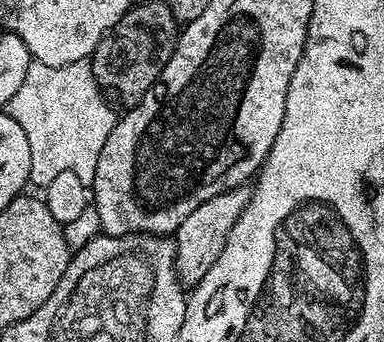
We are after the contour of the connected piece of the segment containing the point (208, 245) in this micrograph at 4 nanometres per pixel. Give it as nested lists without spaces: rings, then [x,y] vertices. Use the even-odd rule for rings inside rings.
[[[249,184],[237,185],[235,189],[224,191],[220,195],[212,195],[208,203],[200,203],[184,223],[172,234],[174,242],[174,266],[179,283],[183,287],[193,287],[208,275],[212,263],[220,259],[220,251],[224,251],[224,243],[228,243],[228,231],[236,227],[236,219],[244,211],[244,207],[250,202],[252,189]]]

